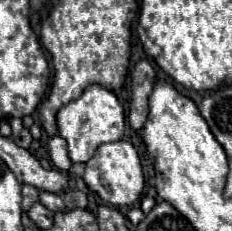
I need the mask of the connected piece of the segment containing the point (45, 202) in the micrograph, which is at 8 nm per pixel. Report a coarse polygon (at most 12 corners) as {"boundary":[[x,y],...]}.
{"boundary":[[49,191],[39,195],[39,203],[51,211],[65,211],[61,197]]}

